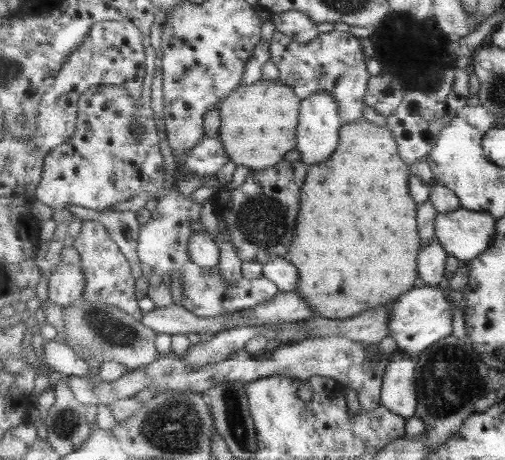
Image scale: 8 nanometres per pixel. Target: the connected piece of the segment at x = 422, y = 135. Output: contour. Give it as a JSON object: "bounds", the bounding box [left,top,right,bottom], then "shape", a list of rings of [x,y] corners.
{"bounds":[383,69,471,167],"shape":[[[464,69],[448,70],[444,82],[436,88],[436,94],[426,90],[408,92],[401,106],[392,115],[384,117],[383,122],[397,140],[400,155],[410,167],[427,158],[438,140],[440,131],[452,120],[457,110],[463,109],[468,104],[471,95],[468,76]]]}

